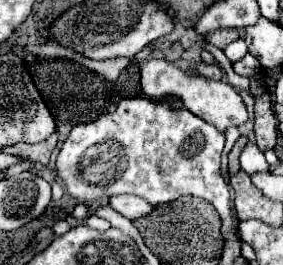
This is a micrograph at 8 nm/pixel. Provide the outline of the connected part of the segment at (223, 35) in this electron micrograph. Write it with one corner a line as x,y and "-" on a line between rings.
218,29
218,31
212,31
206,35
206,43
218,47
218,49
224,49
228,43
236,41
240,35
238,35
238,29

